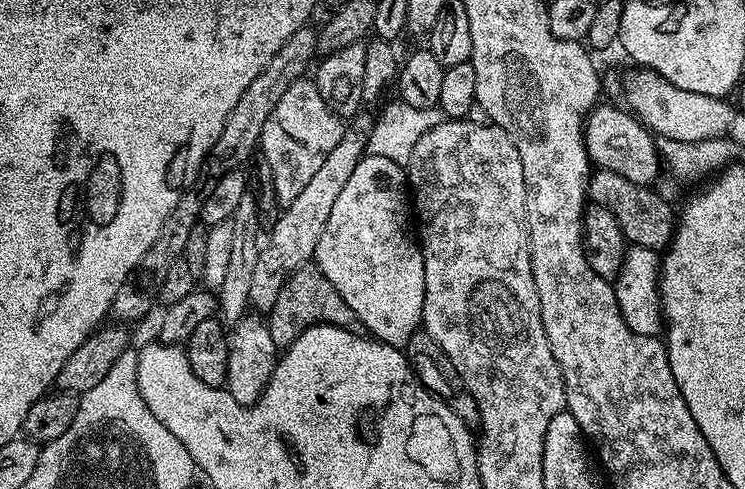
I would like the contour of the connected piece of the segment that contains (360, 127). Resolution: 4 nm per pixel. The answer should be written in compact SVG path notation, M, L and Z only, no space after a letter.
M364 114L357 115L350 126L345 127L342 142L338 142L338 146L330 150L326 162L322 162L322 167L311 176L310 183L302 189L302 194L298 194L294 202L283 205L278 222L267 233L266 243L258 254L258 262L250 282L248 302L257 313L268 313L274 302L278 302L282 286L286 286L297 268L307 265L315 257L318 238L322 238L322 230L326 230L330 210L334 210L338 194L342 194L350 174L354 174L354 166L358 166L358 162L368 151L368 133L372 126L371 119L367 120Z

